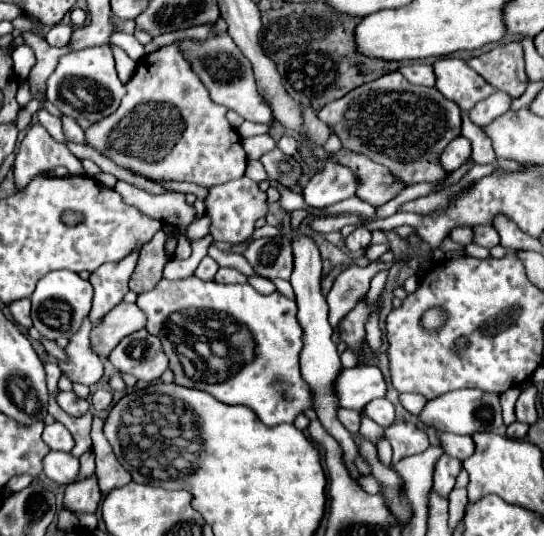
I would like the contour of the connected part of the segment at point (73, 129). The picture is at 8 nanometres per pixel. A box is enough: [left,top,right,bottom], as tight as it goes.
[62,116,86,144]

